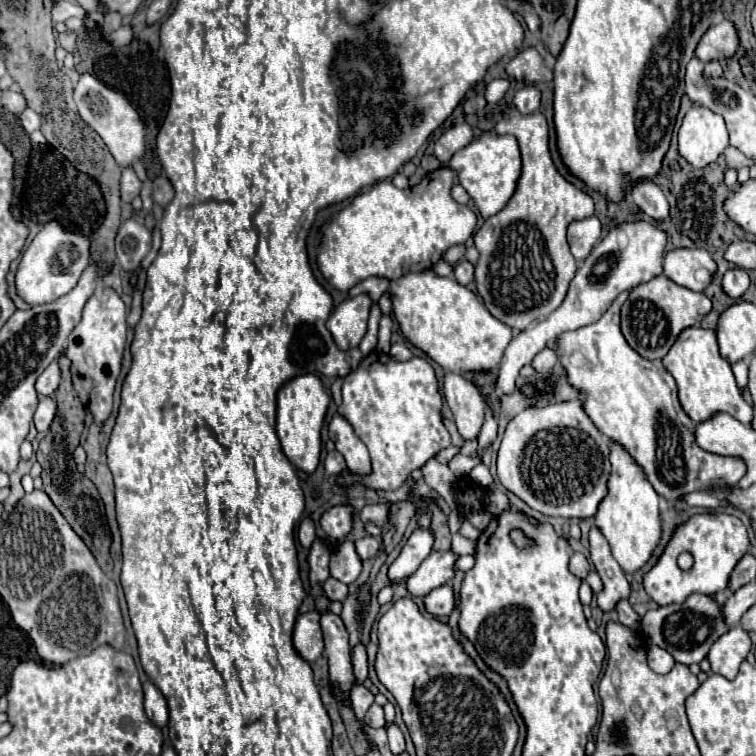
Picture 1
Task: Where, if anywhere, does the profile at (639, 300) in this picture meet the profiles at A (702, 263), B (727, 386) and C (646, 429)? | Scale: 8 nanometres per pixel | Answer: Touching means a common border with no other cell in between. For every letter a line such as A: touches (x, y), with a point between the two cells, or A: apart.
A: touches (681, 284)
B: touches (675, 339)
C: touches (625, 337)

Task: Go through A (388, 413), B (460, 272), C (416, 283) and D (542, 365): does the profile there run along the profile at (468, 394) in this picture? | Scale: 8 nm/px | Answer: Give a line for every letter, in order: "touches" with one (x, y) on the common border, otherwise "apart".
A: touches (442, 397)
B: apart
C: touches (454, 371)
D: apart

